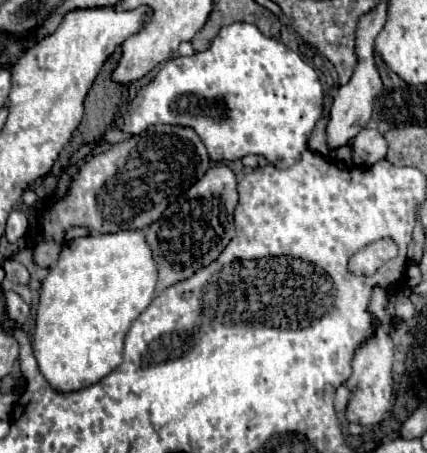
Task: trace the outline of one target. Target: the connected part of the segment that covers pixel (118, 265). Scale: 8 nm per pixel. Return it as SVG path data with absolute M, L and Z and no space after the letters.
M143 229L105 235L95 233L63 245L59 261L53 269L49 269L39 289L39 307L33 335L33 353L43 377L51 383L51 387L57 391L77 391L109 375L121 363L123 337L127 335L131 323L149 307L153 299L155 283L157 263Z

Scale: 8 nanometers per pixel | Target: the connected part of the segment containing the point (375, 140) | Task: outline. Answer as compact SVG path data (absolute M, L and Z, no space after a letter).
M363 127L363 131L359 131L359 135L355 135L353 143L351 143L351 161L359 167L369 167L375 165L377 161L385 159L387 155L387 141L385 137L369 127Z

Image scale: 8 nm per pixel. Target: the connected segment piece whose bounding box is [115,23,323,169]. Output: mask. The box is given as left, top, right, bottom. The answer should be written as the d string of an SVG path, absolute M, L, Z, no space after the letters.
M231 23L227 27L223 27L217 37L213 39L211 47L207 51L201 51L201 53L195 53L191 57L177 57L177 59L171 59L167 61L161 71L155 75L155 79L151 83L147 83L137 95L135 99L131 101L127 113L115 121L115 127L123 133L129 133L129 135L137 135L141 131L145 131L149 125L161 125L161 123L167 123L167 125L183 125L183 127L193 127L197 131L197 135L203 139L209 155L213 161L221 163L221 161L235 161L235 159L243 159L245 155L263 155L271 165L279 167L279 169L285 169L285 167L291 167L299 161L299 155L303 149L307 149L307 139L315 127L315 123L321 119L323 115L323 87L321 87L321 81L319 81L319 75L315 73L313 67L309 67L295 51L291 51L287 45L283 45L281 41L273 39L273 37L265 37L255 25L251 23Z

